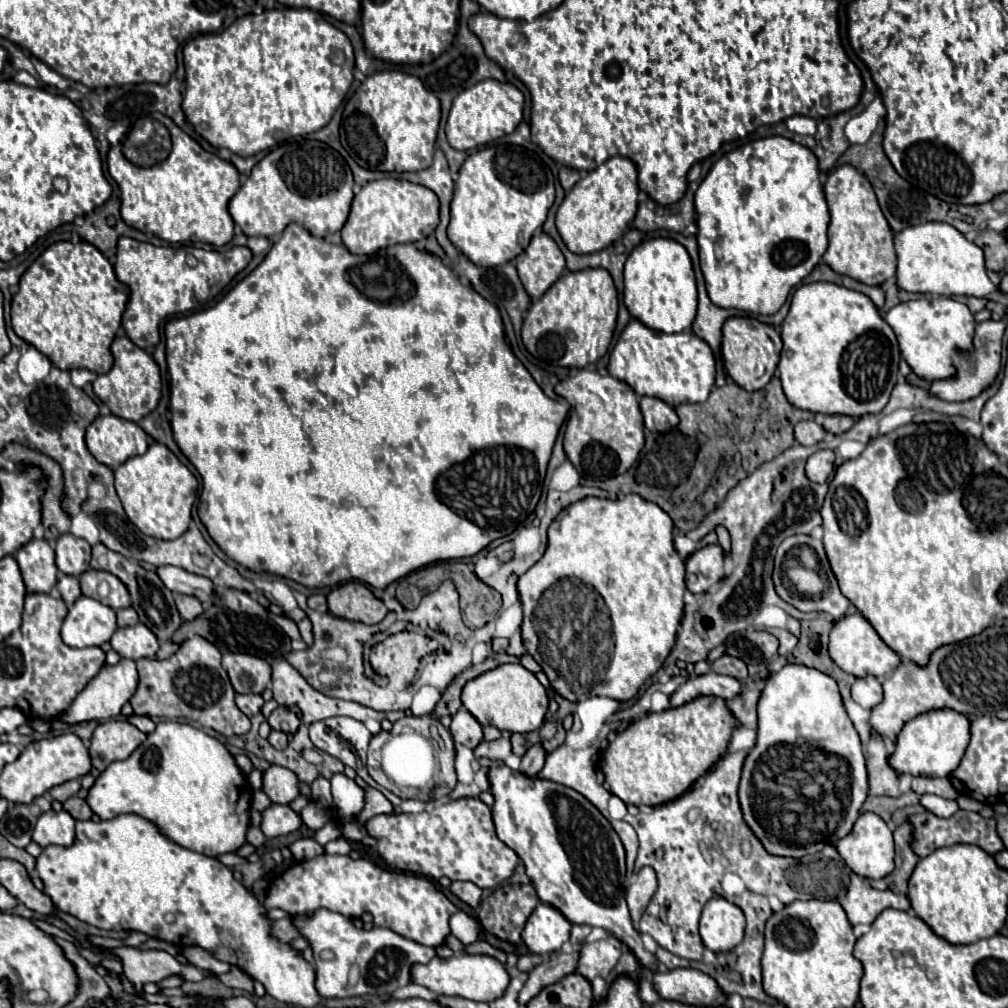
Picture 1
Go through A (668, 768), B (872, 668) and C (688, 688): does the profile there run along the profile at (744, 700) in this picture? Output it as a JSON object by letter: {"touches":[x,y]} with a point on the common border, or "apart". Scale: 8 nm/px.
{"A":{"touches":[732,712]},"B":"apart","C":{"touches":[737,695]}}

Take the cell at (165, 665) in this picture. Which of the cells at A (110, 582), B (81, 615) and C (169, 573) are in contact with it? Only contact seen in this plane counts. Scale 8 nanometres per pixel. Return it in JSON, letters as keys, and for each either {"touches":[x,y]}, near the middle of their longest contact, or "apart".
{"A":"apart","B":"apart","C":"apart"}

